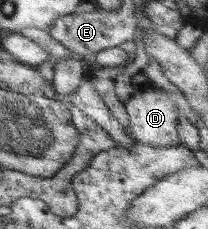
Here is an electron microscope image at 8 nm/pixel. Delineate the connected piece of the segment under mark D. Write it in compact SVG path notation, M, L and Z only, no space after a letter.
M162 88L133 95L125 106L131 136L138 143L154 147L179 144L177 122L182 112Z

